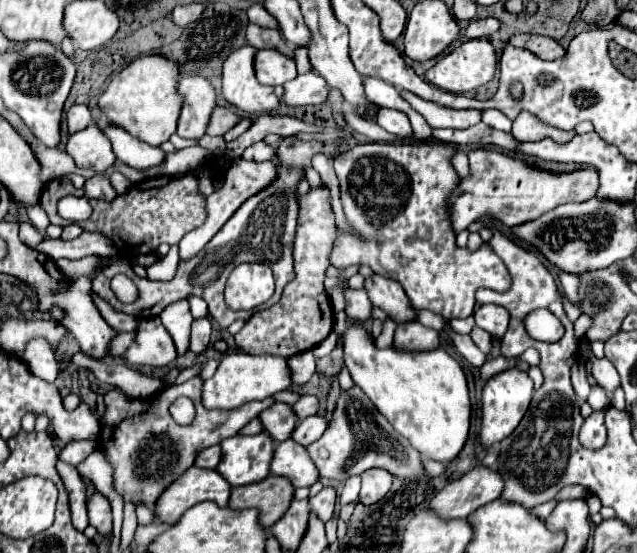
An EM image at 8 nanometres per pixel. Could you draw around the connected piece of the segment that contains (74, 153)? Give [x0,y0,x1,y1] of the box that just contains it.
[65,123,115,173]

